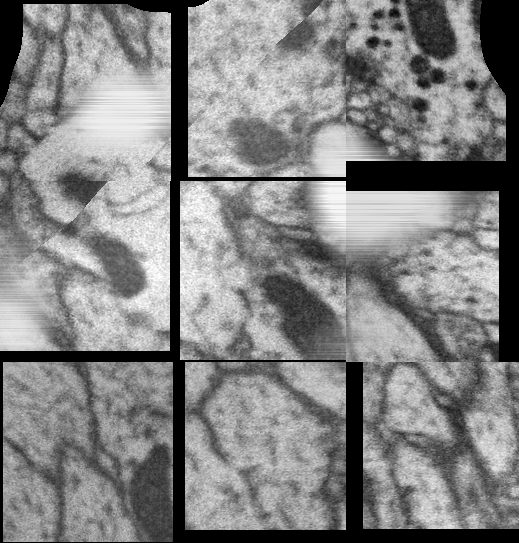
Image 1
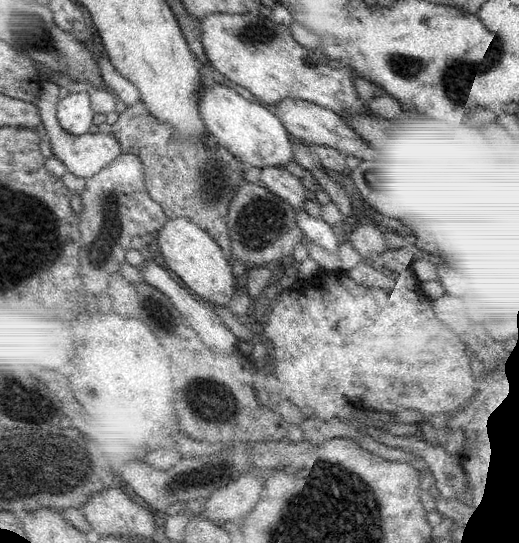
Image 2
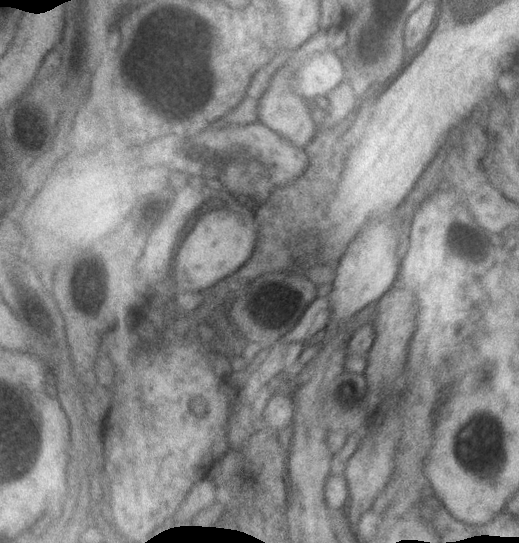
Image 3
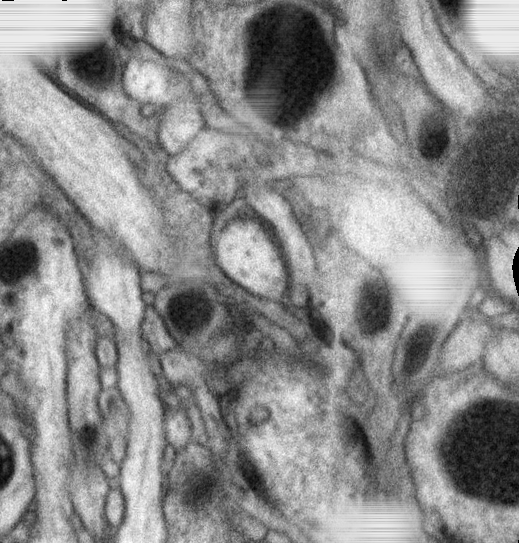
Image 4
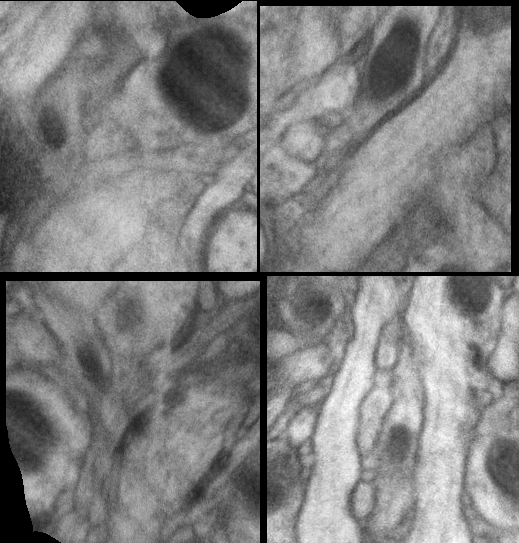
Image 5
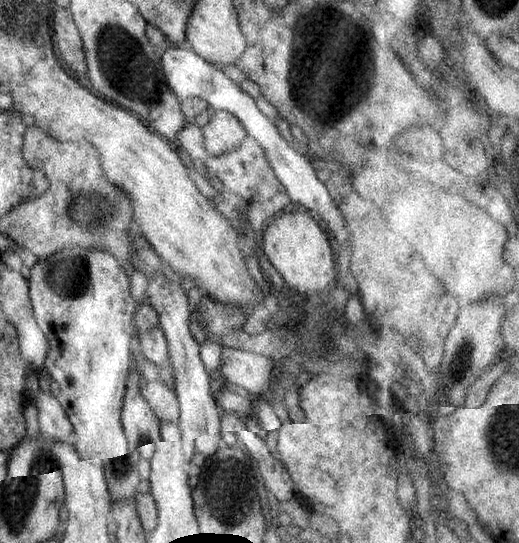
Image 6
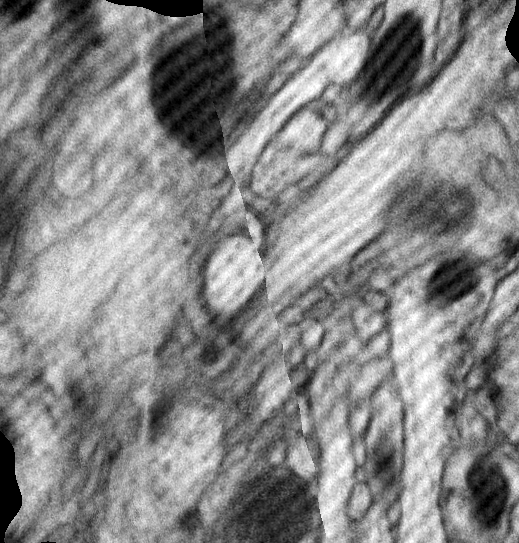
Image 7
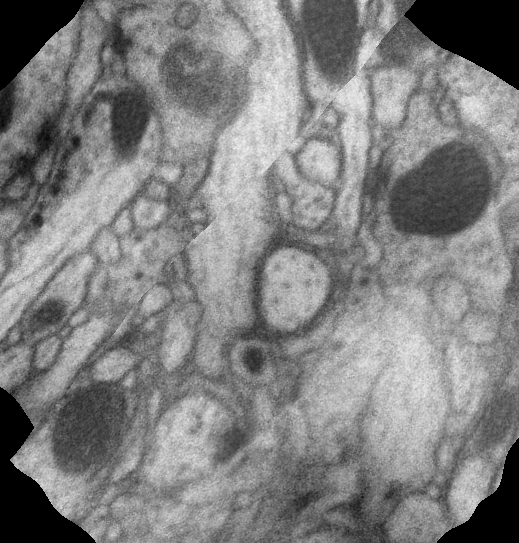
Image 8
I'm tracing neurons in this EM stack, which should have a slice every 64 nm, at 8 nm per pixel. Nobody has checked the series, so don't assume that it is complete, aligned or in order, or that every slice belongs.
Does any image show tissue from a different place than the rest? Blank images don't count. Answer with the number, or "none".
1

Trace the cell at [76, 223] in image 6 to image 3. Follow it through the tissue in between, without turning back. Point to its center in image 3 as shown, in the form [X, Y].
[493, 210]

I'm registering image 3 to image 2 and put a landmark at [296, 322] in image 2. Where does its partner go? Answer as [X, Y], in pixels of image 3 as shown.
[188, 363]

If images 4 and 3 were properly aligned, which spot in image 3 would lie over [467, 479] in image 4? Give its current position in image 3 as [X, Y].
[15, 461]

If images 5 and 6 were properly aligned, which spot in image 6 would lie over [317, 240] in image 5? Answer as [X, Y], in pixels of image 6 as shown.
[209, 241]

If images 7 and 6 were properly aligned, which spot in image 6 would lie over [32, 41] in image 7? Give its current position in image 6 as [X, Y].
[487, 42]

